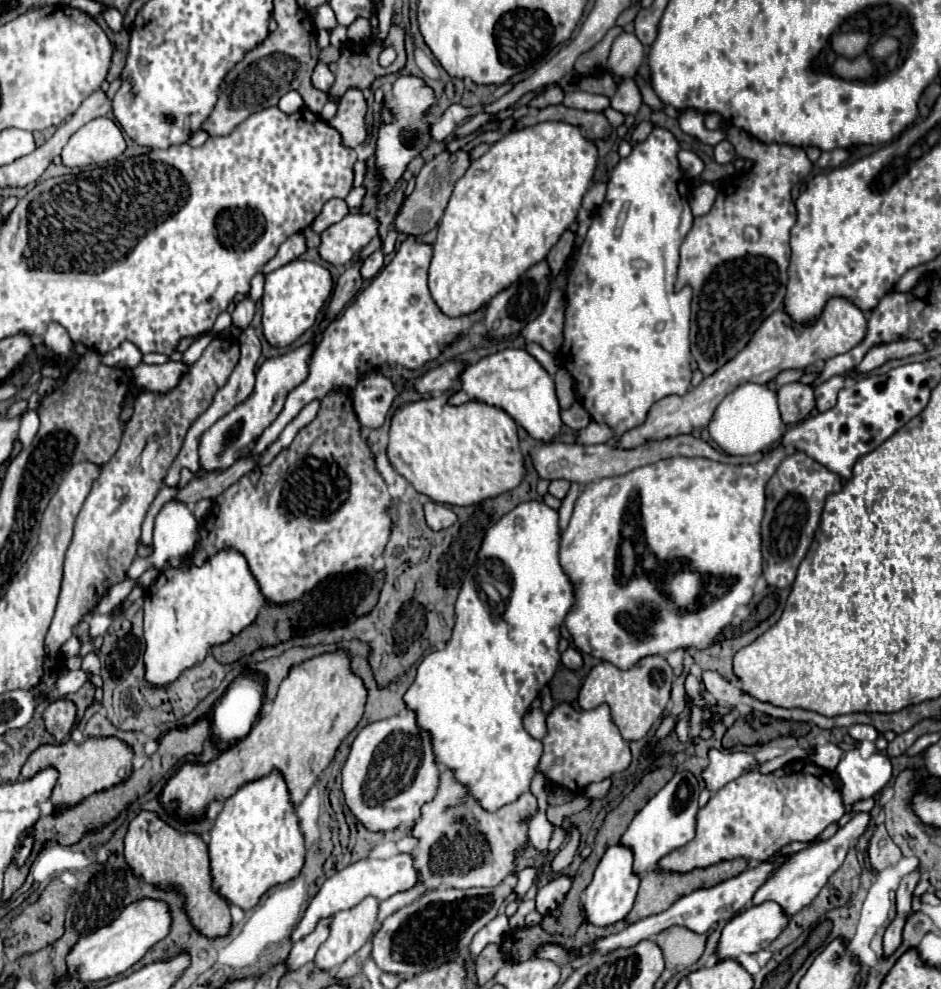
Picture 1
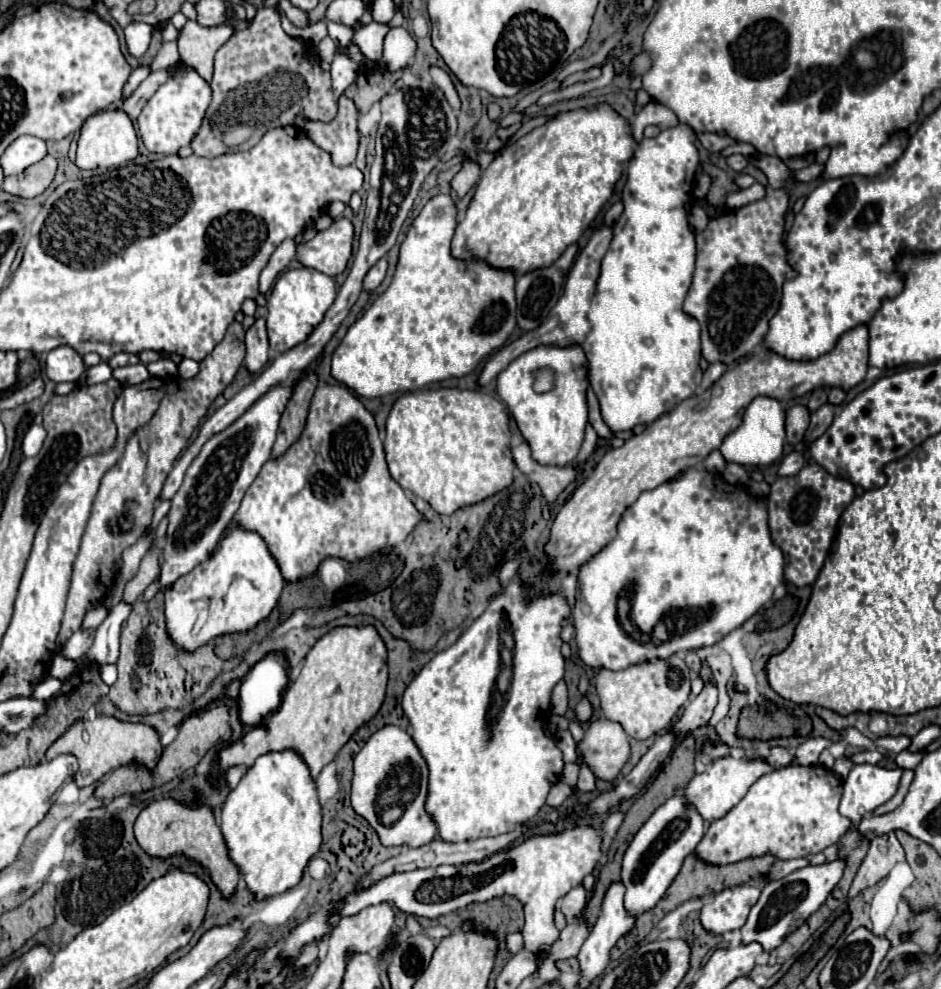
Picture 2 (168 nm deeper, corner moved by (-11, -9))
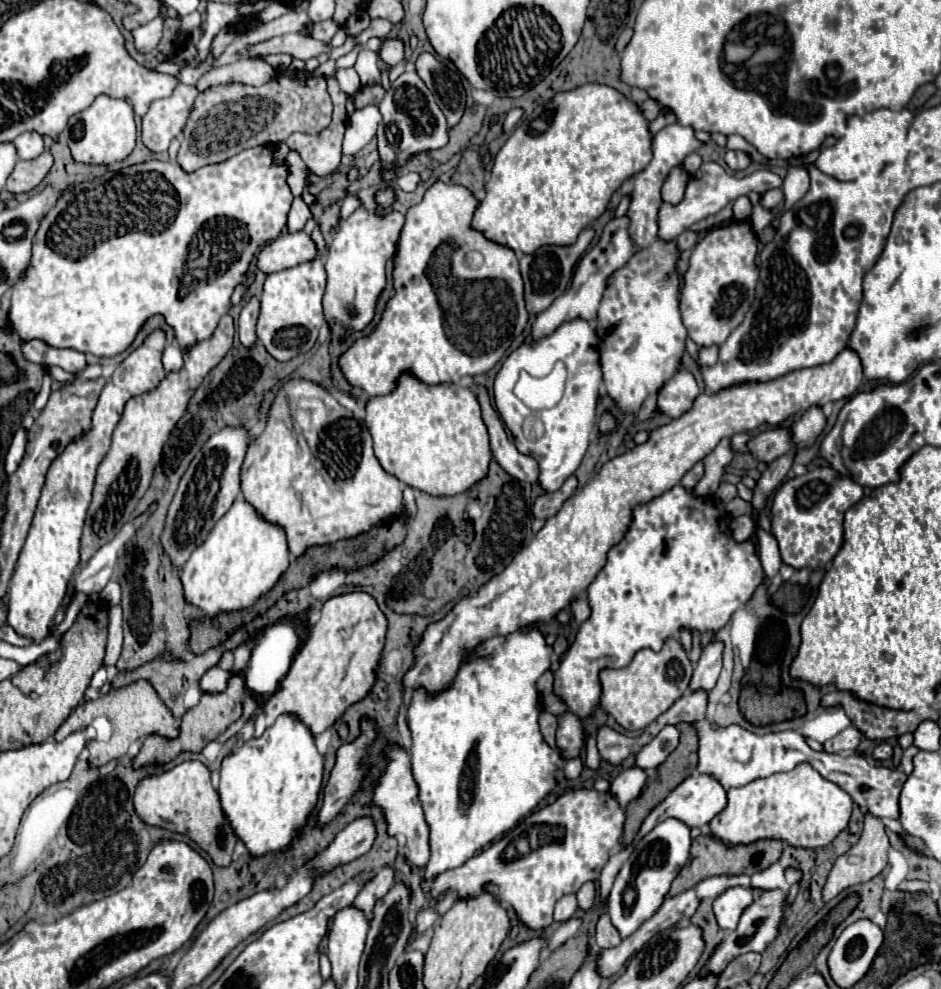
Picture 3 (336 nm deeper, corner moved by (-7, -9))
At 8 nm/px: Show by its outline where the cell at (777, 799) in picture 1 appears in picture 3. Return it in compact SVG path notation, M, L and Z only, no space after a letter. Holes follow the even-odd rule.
M807 763L793 771L775 773L767 779L727 791L727 807L713 817L709 833L719 835L723 843L755 843L759 839L779 839L791 847L815 849L831 843L849 823L853 801L835 783L823 779Z

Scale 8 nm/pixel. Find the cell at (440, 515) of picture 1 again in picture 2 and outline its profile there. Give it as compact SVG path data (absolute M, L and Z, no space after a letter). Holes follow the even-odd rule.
M317 385L301 437L281 457L269 459L261 467L233 521L241 527L259 531L267 547L271 547L285 581L297 581L315 571L325 557L357 561L397 547L397 543L413 531L419 519L423 519L423 515L409 501L403 487L389 475L373 415L347 387Z

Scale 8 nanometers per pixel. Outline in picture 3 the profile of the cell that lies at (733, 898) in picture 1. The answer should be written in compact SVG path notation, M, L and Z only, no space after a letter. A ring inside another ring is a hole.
M731 887L721 893L713 903L713 913L721 929L733 931L739 923L743 909L753 901L753 893L745 887Z

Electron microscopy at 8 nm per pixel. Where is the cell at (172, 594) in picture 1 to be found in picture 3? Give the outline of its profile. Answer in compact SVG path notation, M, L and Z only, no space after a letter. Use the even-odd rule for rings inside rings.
M237 499L217 521L205 543L197 547L181 569L181 583L187 603L199 607L207 617L249 609L267 595L289 567L287 539L281 527L261 519L245 501Z

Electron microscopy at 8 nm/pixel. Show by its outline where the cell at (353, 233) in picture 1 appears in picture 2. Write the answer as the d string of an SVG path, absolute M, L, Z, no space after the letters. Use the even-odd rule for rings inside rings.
M339 217L333 225L325 231L317 231L311 241L301 241L297 245L295 259L303 267L317 269L325 275L339 275L349 257L351 257L351 243L353 243L353 225L349 219Z

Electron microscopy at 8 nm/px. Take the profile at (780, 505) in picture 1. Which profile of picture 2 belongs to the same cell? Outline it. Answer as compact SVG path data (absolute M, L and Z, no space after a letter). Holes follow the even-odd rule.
M809 461L797 475L779 477L771 485L767 497L769 531L773 543L783 551L785 579L789 583L805 587L817 579L837 535L839 513L843 513L853 499L855 487L845 479L833 477L815 461Z

